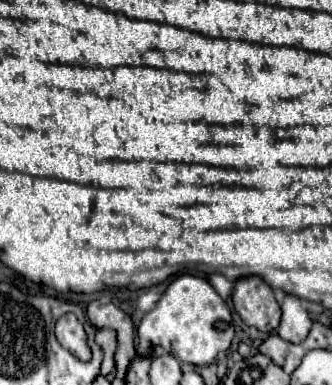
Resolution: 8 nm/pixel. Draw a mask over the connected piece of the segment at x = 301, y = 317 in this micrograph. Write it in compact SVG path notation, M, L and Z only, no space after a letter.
M286 295L278 335L290 343L302 343L308 337L310 327L312 319L308 317L308 311L302 307L300 299L294 295Z

